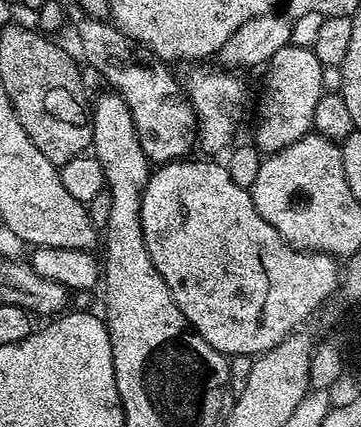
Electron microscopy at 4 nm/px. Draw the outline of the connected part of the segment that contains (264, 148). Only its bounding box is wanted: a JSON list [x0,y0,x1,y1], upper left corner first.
[252,44,323,154]

